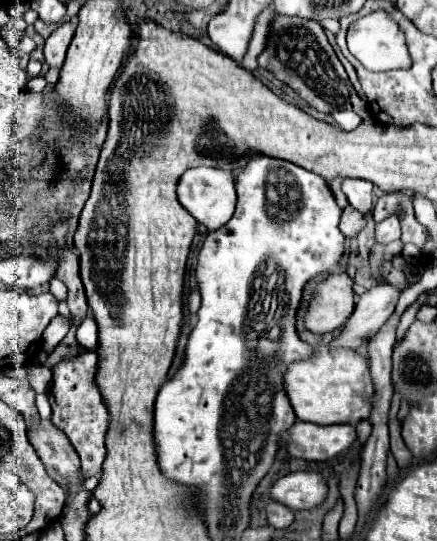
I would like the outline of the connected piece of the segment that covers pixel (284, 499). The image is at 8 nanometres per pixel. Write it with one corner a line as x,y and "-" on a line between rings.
295,471
281,477
269,495
289,509
313,509
325,501
327,481
317,471

